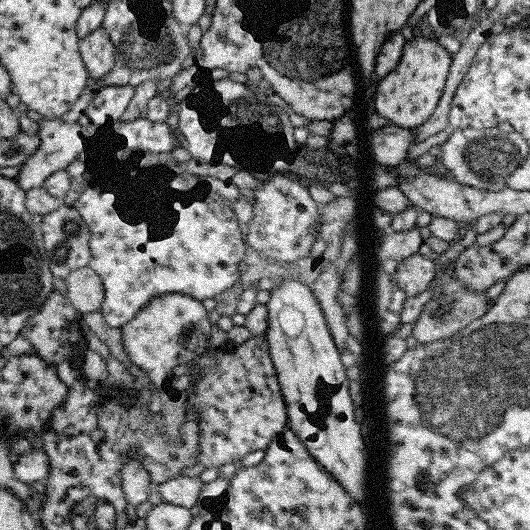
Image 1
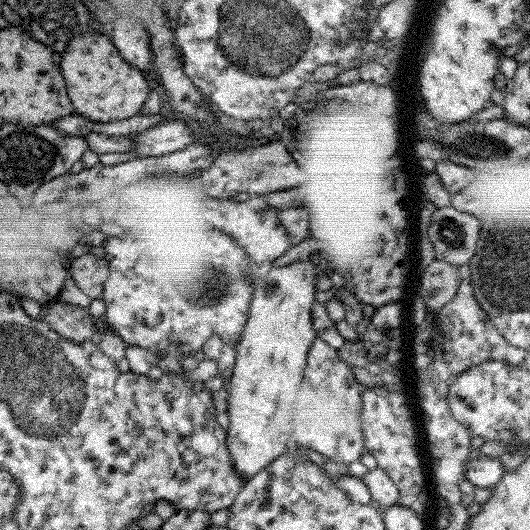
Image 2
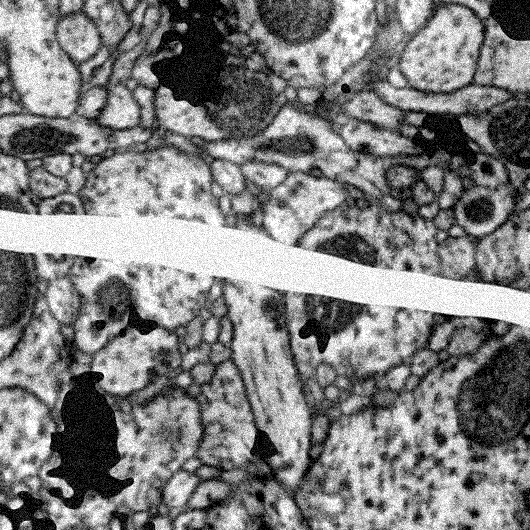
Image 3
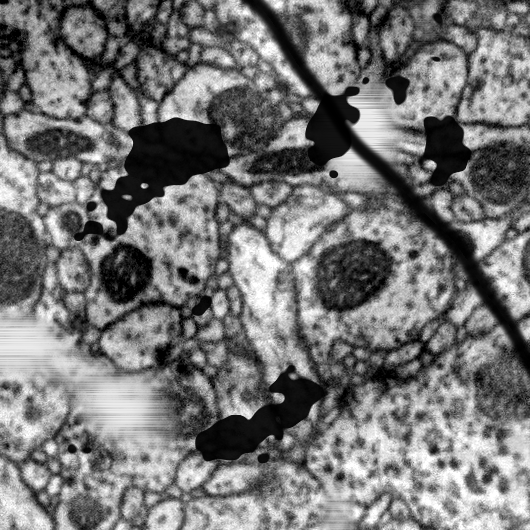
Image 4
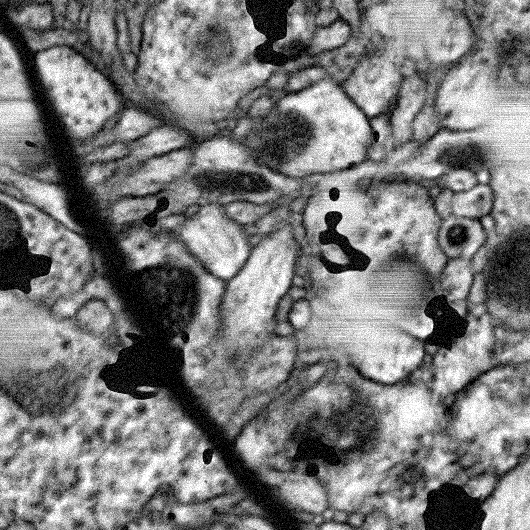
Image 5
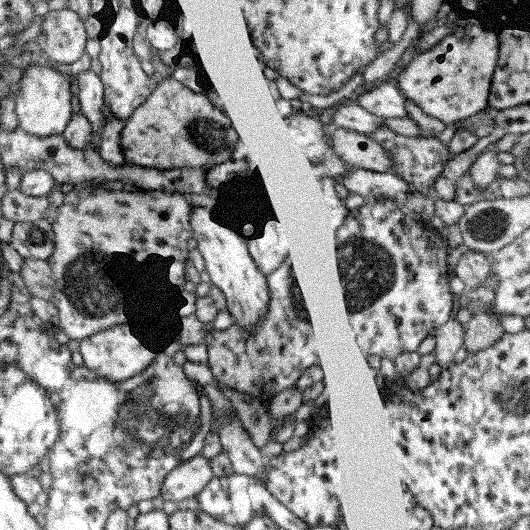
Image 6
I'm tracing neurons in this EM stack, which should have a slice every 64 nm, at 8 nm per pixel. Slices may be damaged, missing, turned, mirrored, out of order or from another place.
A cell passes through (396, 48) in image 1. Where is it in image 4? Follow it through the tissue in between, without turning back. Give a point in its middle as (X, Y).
(396, 33)

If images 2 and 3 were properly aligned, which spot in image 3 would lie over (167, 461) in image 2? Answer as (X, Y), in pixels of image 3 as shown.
(370, 489)

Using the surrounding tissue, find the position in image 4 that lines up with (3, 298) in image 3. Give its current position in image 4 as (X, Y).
(14, 275)

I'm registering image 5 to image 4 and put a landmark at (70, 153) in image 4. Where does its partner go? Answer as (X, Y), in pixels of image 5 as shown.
(460, 165)

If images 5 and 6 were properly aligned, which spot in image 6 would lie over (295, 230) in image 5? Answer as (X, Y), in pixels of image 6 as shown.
(201, 225)

